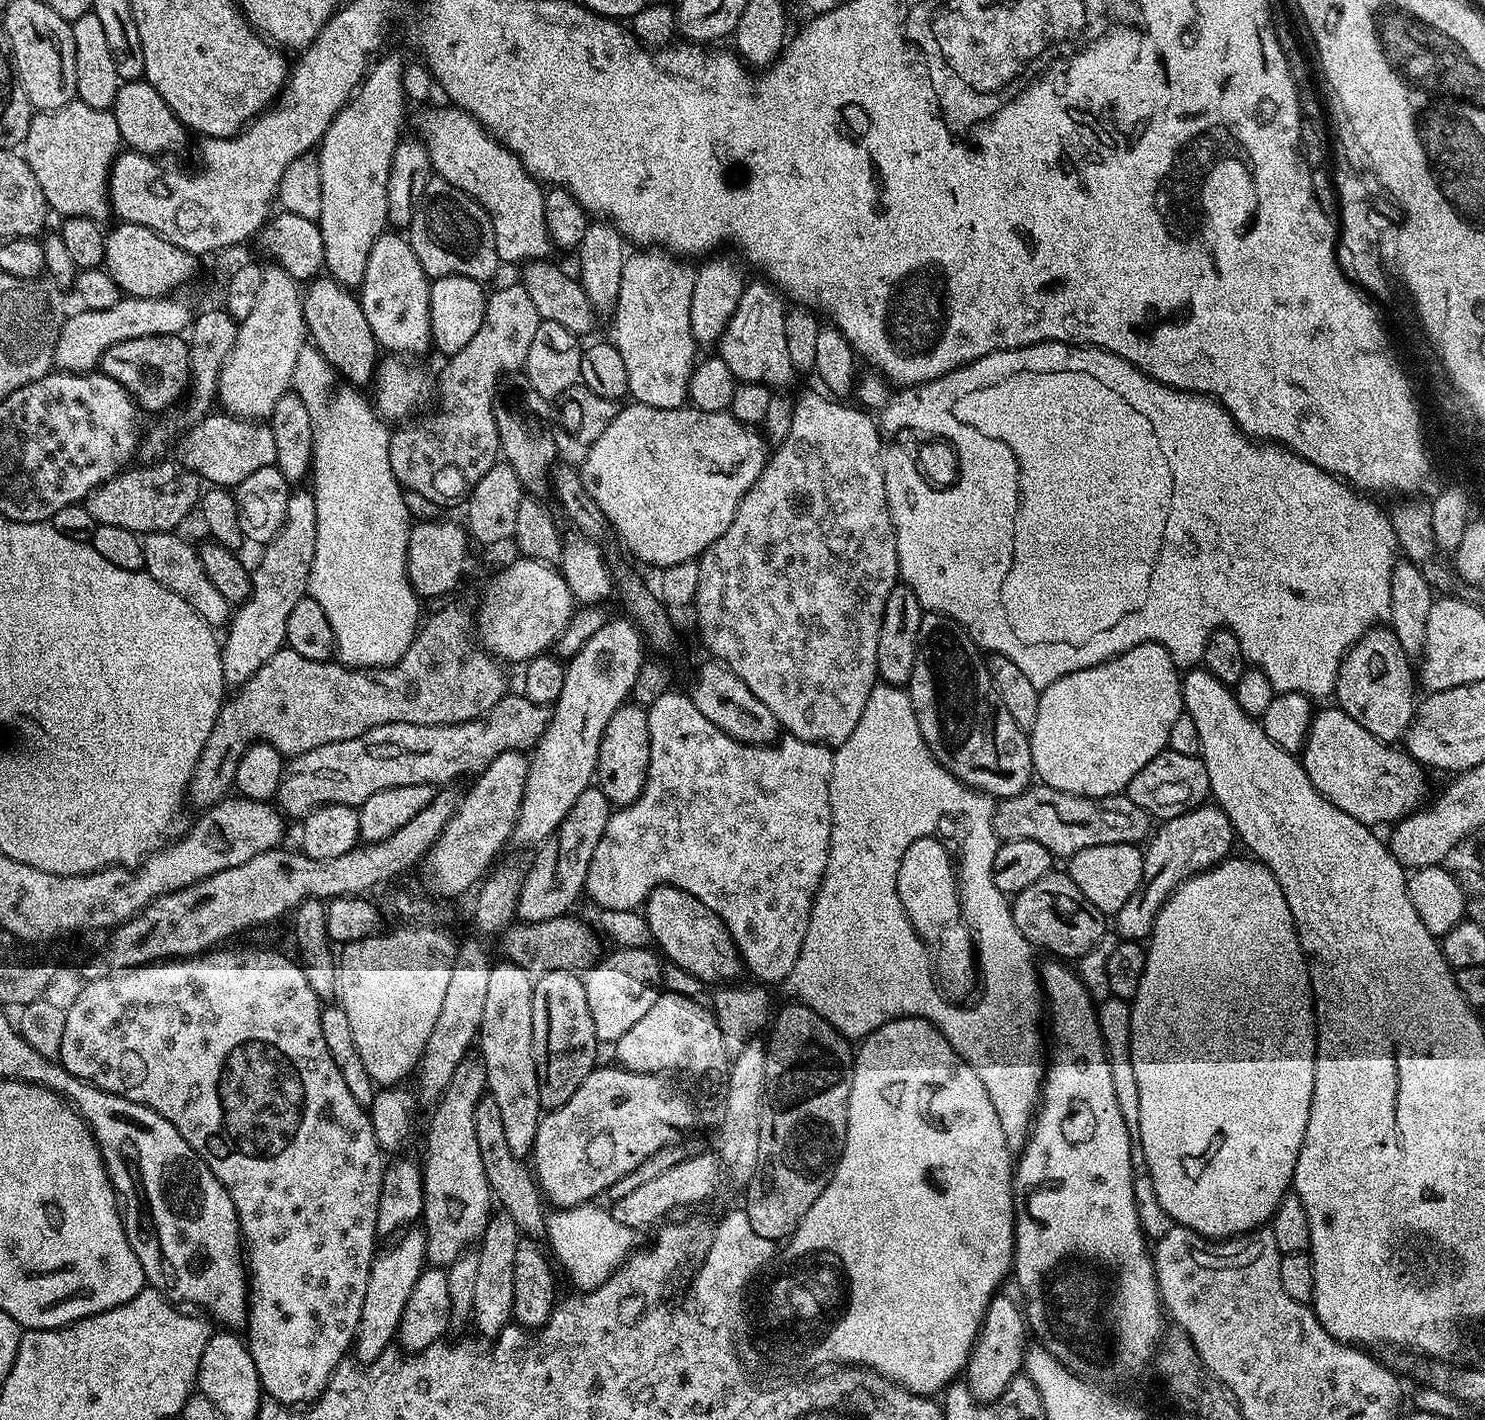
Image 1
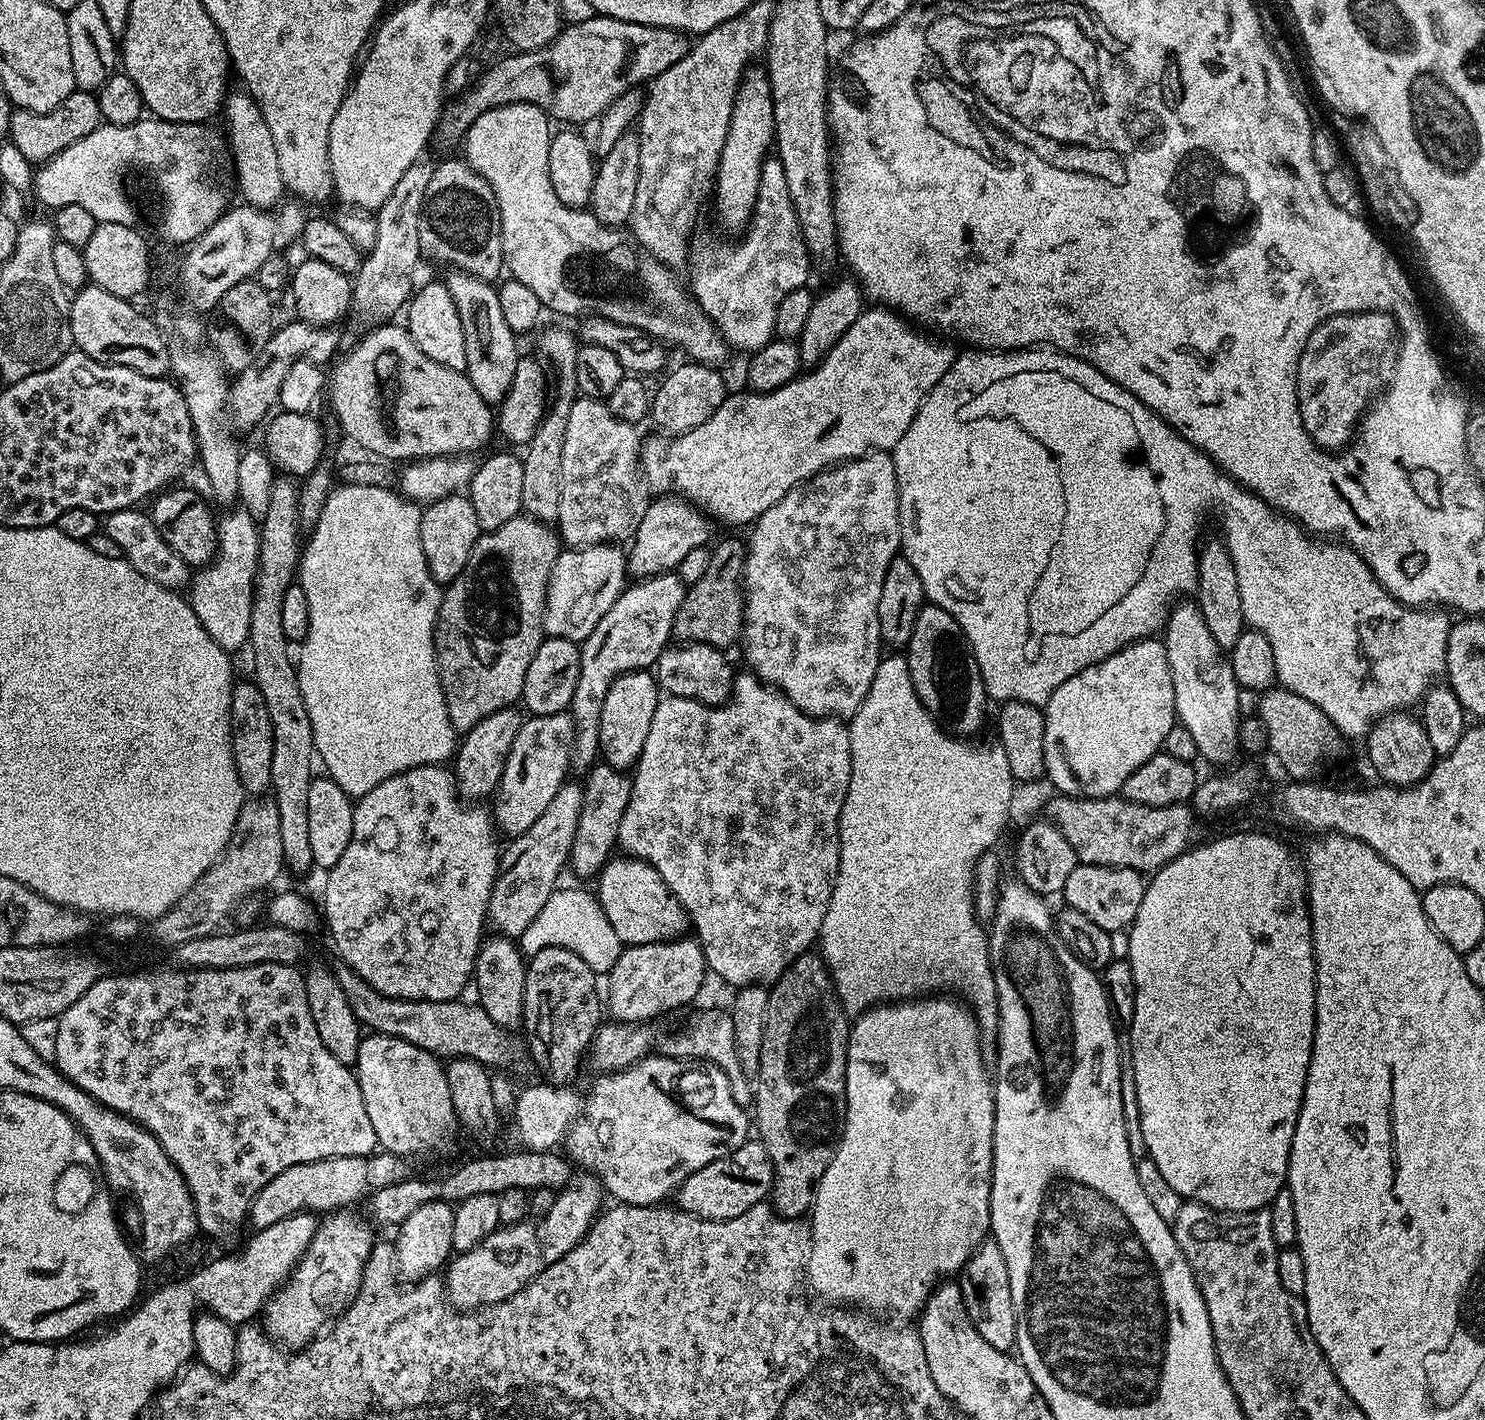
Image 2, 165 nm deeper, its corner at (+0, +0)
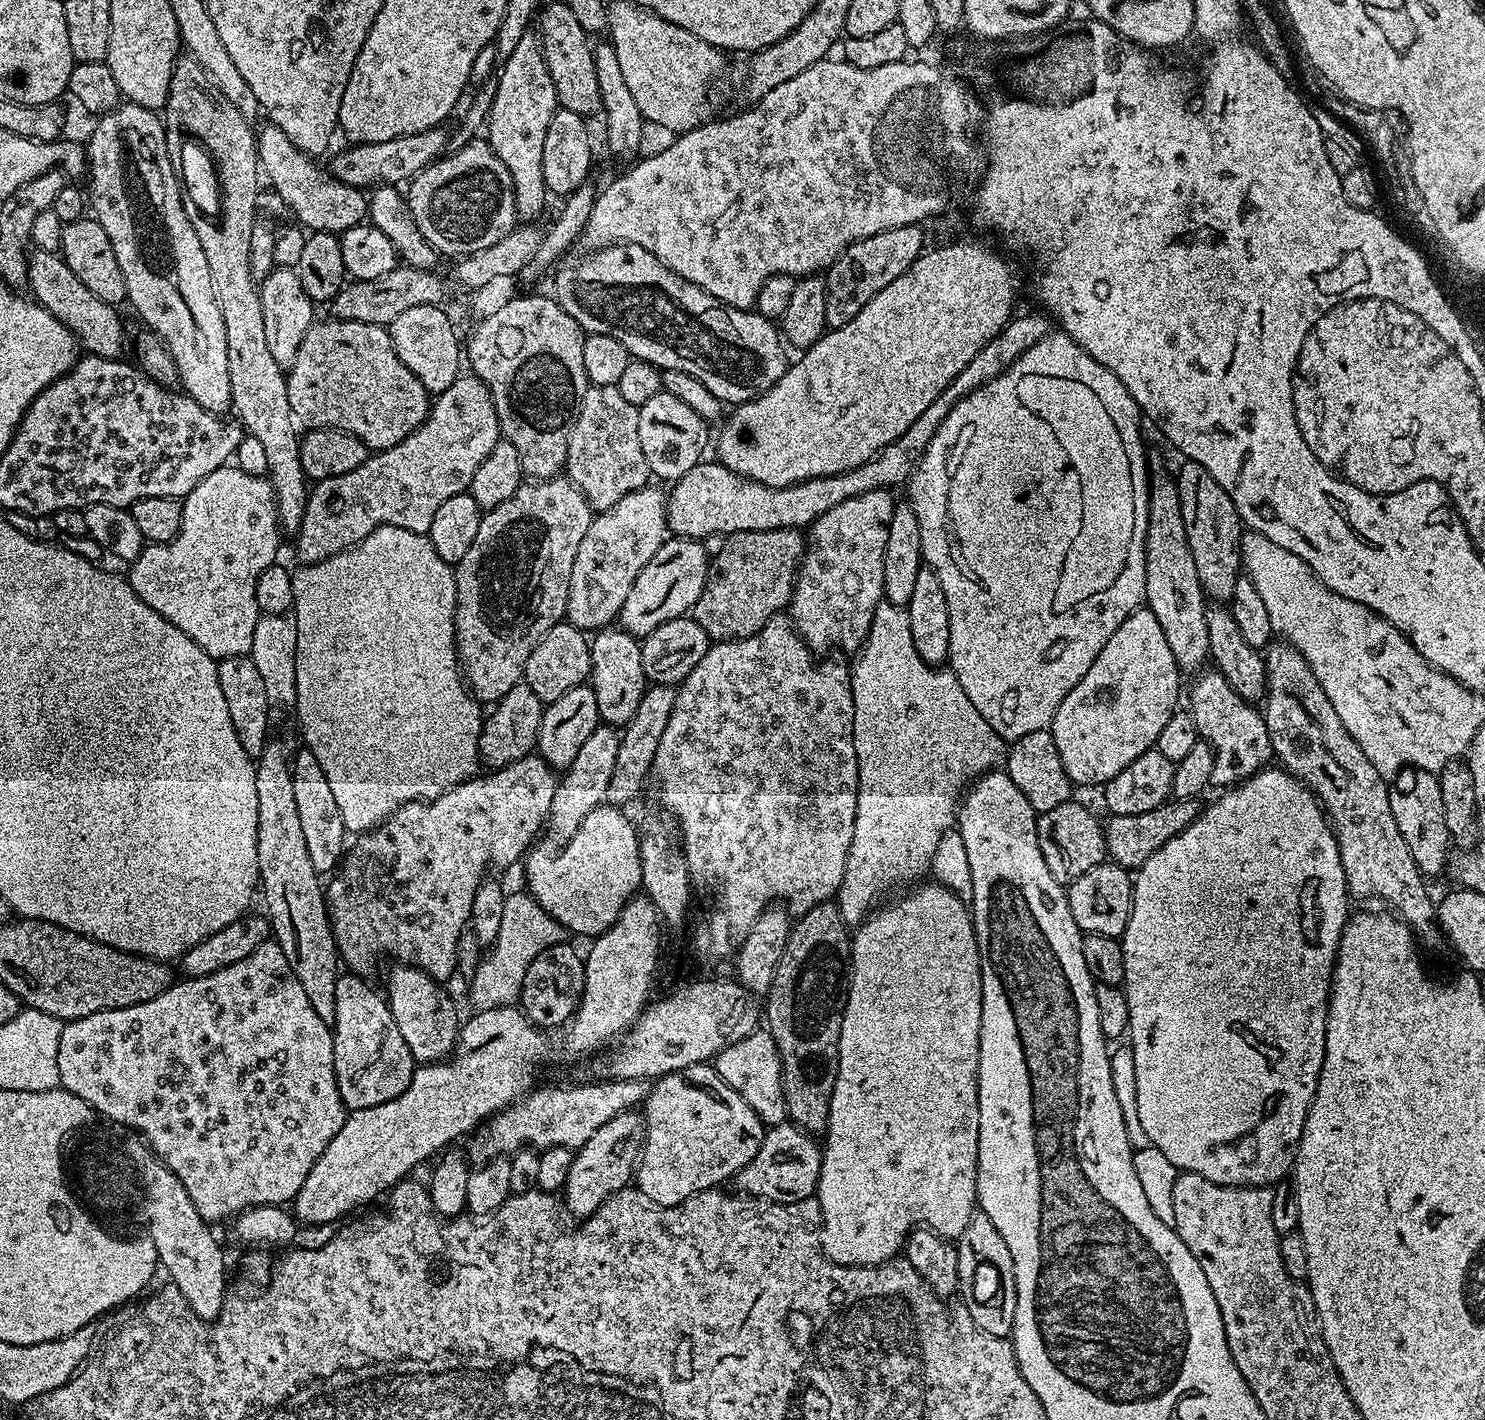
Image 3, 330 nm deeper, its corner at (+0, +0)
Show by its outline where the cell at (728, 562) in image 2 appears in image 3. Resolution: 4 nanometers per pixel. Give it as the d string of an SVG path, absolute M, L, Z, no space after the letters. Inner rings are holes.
M779 528L778 530L746 530L745 532L734 532L728 534L725 538L725 546L722 551L720 551L716 556L711 557L708 565L708 581L702 590L702 594L698 598L698 602L692 607L692 611L690 613L692 619L698 622L698 626L702 626L702 630L706 630L709 641L712 642L750 638L750 634L754 634L758 630L762 630L762 626L766 626L766 622L771 618L771 616L783 613L785 609L791 605L794 577L799 569L800 562L805 551L806 536L805 533L798 528Z

